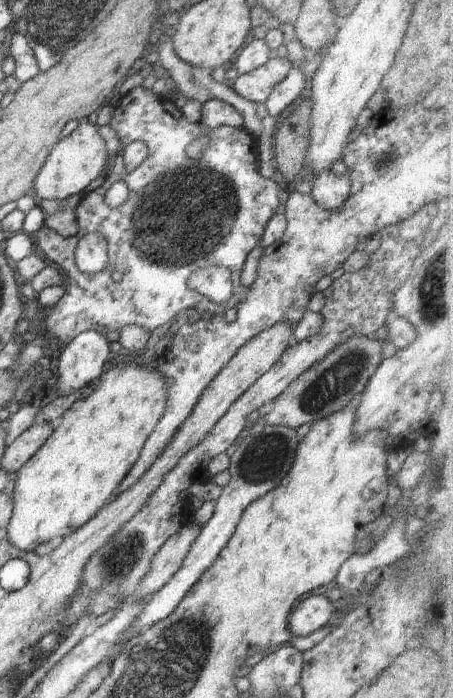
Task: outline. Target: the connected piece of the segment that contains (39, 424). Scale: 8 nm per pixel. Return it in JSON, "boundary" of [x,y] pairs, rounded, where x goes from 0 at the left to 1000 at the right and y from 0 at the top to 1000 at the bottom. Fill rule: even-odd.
{"boundary":[[[86,602],[60,615],[22,640],[2,660],[7,675],[35,678],[110,628],[121,606]]]}

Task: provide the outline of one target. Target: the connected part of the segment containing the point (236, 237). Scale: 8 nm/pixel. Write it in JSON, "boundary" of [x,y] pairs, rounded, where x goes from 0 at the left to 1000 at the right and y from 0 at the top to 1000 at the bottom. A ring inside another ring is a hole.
{"boundary":[[[311,123],[269,138],[265,146],[247,155],[241,179],[260,193],[269,209],[291,202],[320,203],[327,209],[327,225],[305,241],[280,246],[269,212],[265,213],[252,241],[243,251],[232,254],[230,264],[194,281],[185,281],[185,287],[179,287],[168,298],[172,335],[143,341],[97,322],[73,340],[77,358],[141,395],[143,421],[110,444],[97,466],[104,468],[104,477],[148,494],[166,487],[168,481],[201,471],[221,473],[232,479],[238,474],[267,476],[272,468],[298,466],[336,477],[351,468],[380,464],[384,458],[406,460],[417,444],[437,448],[437,460],[455,448],[492,458],[497,448],[521,441],[547,423],[552,411],[539,411],[530,404],[539,377],[552,360],[572,350],[589,319],[609,305],[618,294],[614,278],[627,266],[616,256],[585,256],[572,249],[567,199],[536,182],[486,181],[468,185],[446,175],[424,178],[393,158],[382,143],[360,142],[358,138]],[[455,195],[464,198],[464,203],[446,215],[442,226],[415,226],[411,211],[428,201]],[[267,258],[283,265],[287,278],[267,295],[243,298],[230,289],[232,277],[247,264]],[[201,334],[221,335],[236,345],[241,371],[234,385],[208,394],[177,390],[166,378],[166,360],[174,345]],[[468,381],[499,384],[510,391],[517,421],[490,437],[477,437],[466,428],[413,410],[419,395],[430,388],[439,390]],[[249,390],[269,393],[265,404],[247,401]]]}

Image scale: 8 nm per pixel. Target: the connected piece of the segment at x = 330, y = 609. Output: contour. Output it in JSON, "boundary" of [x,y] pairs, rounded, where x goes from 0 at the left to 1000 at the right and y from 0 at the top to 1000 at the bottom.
{"boundary":[[[680,854],[662,860],[638,881],[634,894],[645,911],[680,908],[724,897],[737,884],[740,865],[720,854]]]}

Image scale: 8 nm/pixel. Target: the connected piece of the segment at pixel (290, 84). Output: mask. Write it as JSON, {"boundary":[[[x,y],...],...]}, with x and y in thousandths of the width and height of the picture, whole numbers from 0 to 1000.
{"boundary":[[[642,97],[636,107],[603,125],[592,142],[583,146],[592,162],[611,168],[640,149],[656,145],[671,133],[673,109],[662,97]]]}

